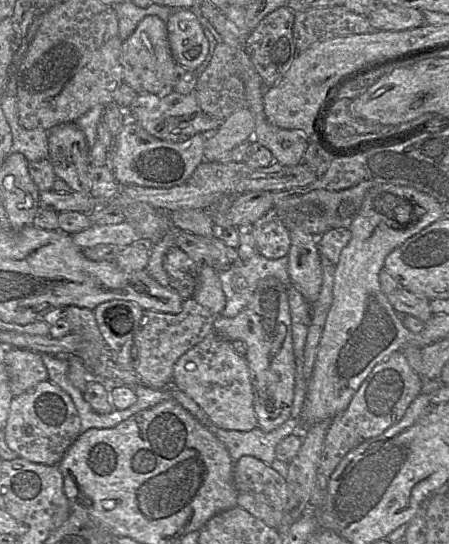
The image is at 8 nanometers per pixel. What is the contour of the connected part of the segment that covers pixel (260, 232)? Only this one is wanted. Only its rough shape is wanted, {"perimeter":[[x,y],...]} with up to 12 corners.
{"perimeter":[[274,208],[252,226],[259,254],[287,256],[290,232]]}

